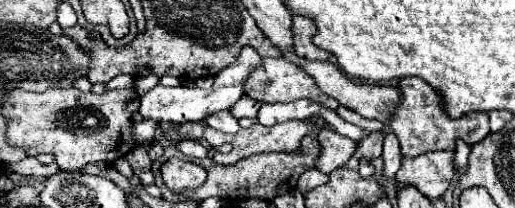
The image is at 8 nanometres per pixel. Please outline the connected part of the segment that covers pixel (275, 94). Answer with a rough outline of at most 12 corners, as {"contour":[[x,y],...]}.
{"contour":[[262,59],[244,91],[260,103],[310,99],[332,111],[320,91],[296,63]]}

